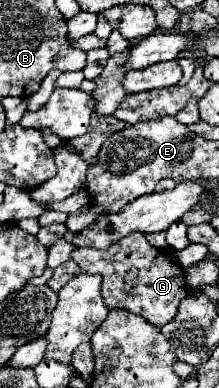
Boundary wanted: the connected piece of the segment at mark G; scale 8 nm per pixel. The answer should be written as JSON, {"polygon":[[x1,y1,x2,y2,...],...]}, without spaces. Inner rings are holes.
{"polygon":[[140,231,122,237,106,251,76,247,72,259,80,265,82,271,102,275,102,297,108,309,126,309,134,315,144,317,154,327,162,327,170,319,174,319,180,301,190,295,184,269,174,263,164,251,152,247]]}

